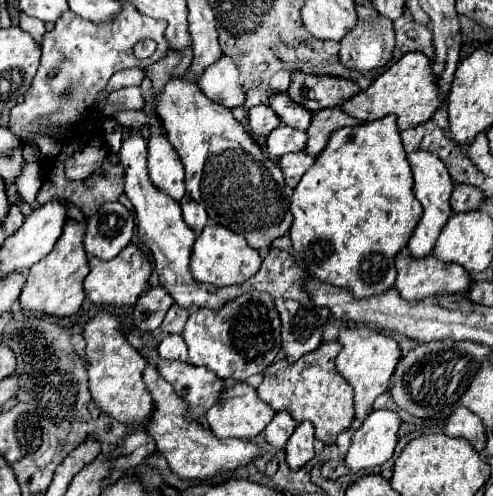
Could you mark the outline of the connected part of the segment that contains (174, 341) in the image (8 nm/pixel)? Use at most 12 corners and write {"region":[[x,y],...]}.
{"region":[[177,334],[165,336],[157,352],[165,360],[189,360],[187,344]]}

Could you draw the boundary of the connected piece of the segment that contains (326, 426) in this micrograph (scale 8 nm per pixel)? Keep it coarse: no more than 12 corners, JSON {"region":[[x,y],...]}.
{"region":[[339,342],[265,370],[257,394],[335,444],[353,422]]}

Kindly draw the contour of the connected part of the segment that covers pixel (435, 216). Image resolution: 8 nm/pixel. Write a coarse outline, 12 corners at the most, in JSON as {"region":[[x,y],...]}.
{"region":[[431,152],[409,154],[413,194],[423,206],[407,252],[433,252],[453,214],[453,180]]}

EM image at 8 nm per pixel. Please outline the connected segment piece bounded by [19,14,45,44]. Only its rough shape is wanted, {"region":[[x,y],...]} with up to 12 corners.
{"region":[[21,14],[19,28],[29,32],[41,44],[45,24]]}

